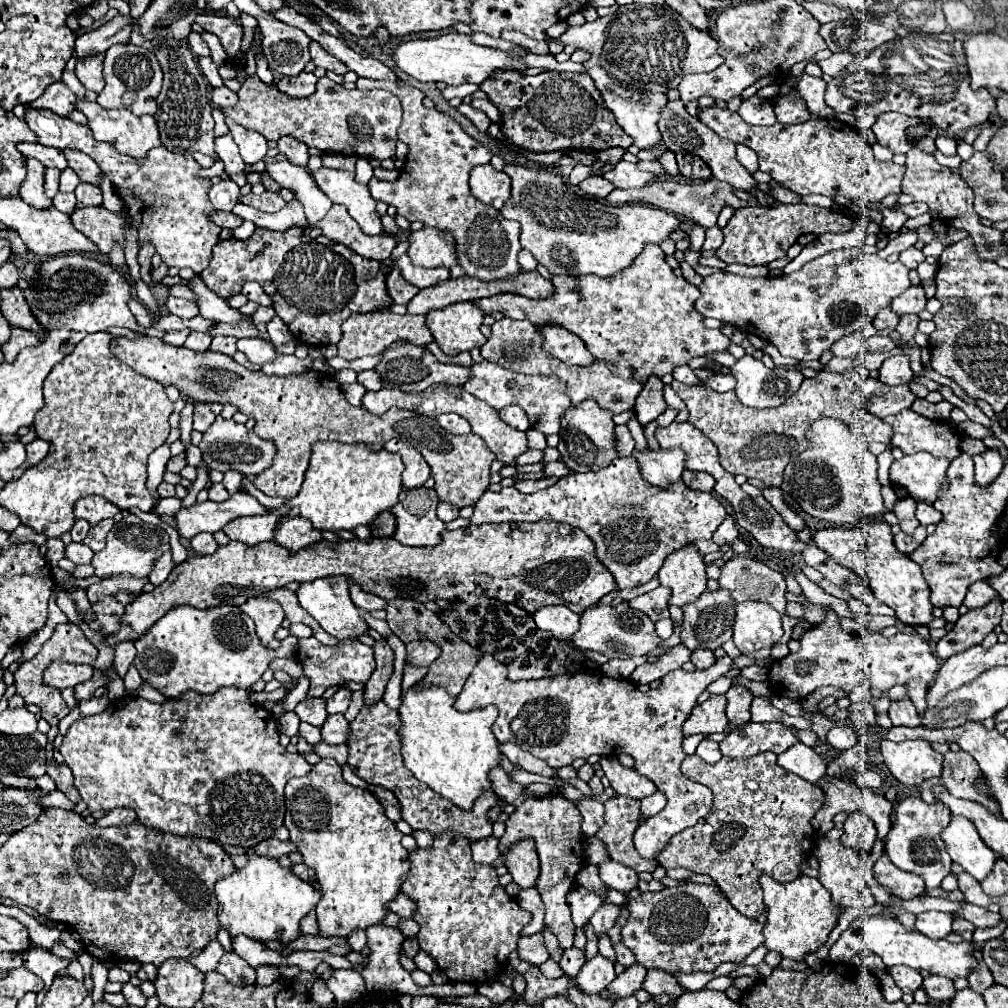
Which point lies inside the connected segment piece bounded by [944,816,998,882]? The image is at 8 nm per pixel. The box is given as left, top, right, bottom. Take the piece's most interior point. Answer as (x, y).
(965, 846)

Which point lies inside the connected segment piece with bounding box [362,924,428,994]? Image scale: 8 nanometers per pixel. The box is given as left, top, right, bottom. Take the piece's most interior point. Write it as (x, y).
(384, 972)

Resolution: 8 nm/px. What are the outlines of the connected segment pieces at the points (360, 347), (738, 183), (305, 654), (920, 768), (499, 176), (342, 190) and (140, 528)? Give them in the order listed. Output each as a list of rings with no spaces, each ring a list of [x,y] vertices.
[[[378,310],[378,312],[368,312],[368,314],[352,314],[344,324],[342,324],[342,340],[338,342],[338,356],[344,360],[356,360],[362,356],[378,356],[388,344],[392,344],[396,338],[410,340],[416,346],[426,346],[434,338],[426,326],[424,316],[398,316],[388,310]]]
[[[674,100],[674,102],[668,102],[664,108],[662,108],[662,116],[658,120],[658,128],[662,132],[662,142],[666,148],[670,148],[672,152],[682,152],[682,154],[696,154],[698,158],[702,158],[710,170],[712,170],[712,176],[718,178],[718,180],[724,180],[724,182],[730,182],[736,190],[758,190],[758,182],[754,180],[754,176],[736,160],[736,154],[734,154],[734,148],[736,144],[732,140],[724,140],[720,138],[714,130],[710,130],[708,126],[704,126],[698,118],[692,118],[682,100]]]
[[[310,636],[310,638],[300,640],[296,656],[304,666],[304,676],[310,678],[308,696],[322,696],[330,686],[342,686],[342,682],[350,682],[350,680],[366,684],[370,674],[376,668],[374,650],[370,646],[366,646],[366,644],[362,644],[360,640],[338,642],[336,646],[324,646],[314,636]]]
[[[880,740],[880,754],[894,778],[906,786],[922,784],[942,772],[942,754],[926,740]]]
[[[492,164],[476,166],[470,172],[470,190],[480,202],[500,210],[510,198],[510,178]]]
[[[320,168],[312,172],[316,184],[320,190],[334,202],[348,208],[350,216],[358,222],[360,230],[364,234],[380,234],[382,222],[380,214],[376,210],[376,200],[368,194],[368,188],[364,184],[358,184],[354,180],[352,172],[342,170],[328,170]]]
[[[124,514],[120,518],[120,522],[116,522],[114,528],[110,530],[106,548],[94,554],[94,560],[92,560],[94,574],[100,578],[110,578],[116,574],[148,578],[148,574],[152,572],[154,560],[160,558],[160,554],[164,554],[168,550],[170,550],[170,538],[168,538],[166,530],[162,530],[160,526],[154,526],[154,524],[146,524],[134,514]]]

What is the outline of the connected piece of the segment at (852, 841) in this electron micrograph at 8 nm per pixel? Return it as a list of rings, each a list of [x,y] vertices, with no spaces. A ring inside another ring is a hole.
[[[862,812],[848,814],[848,820],[844,822],[844,836],[840,838],[842,846],[854,848],[858,852],[872,854],[872,846],[876,842],[876,828],[870,818]]]

